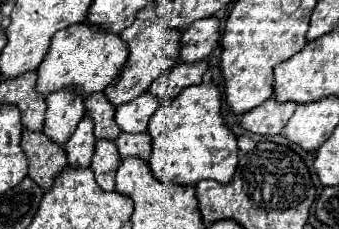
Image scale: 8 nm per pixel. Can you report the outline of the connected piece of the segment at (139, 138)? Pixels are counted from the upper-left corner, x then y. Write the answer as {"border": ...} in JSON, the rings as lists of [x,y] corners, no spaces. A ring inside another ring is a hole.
{"border":[[[121,133],[115,139],[115,145],[119,149],[121,159],[125,159],[125,157],[141,157],[143,161],[147,161],[147,157],[151,155],[151,137],[147,137],[147,133],[139,133],[139,135]]]}

